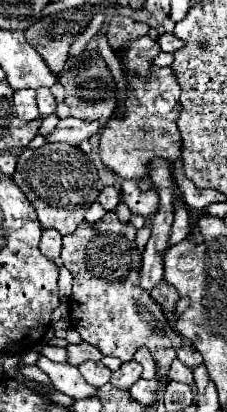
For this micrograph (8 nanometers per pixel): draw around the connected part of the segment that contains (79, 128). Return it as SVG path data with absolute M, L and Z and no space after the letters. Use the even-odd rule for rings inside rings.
M76 117L60 119L54 133L48 135L48 141L64 141L78 147L84 139L90 139L94 133L100 133L102 125L98 121L82 121Z

